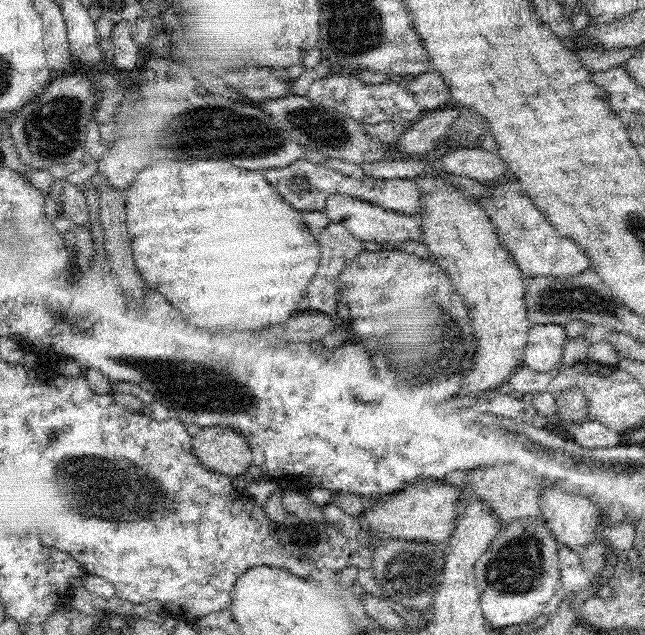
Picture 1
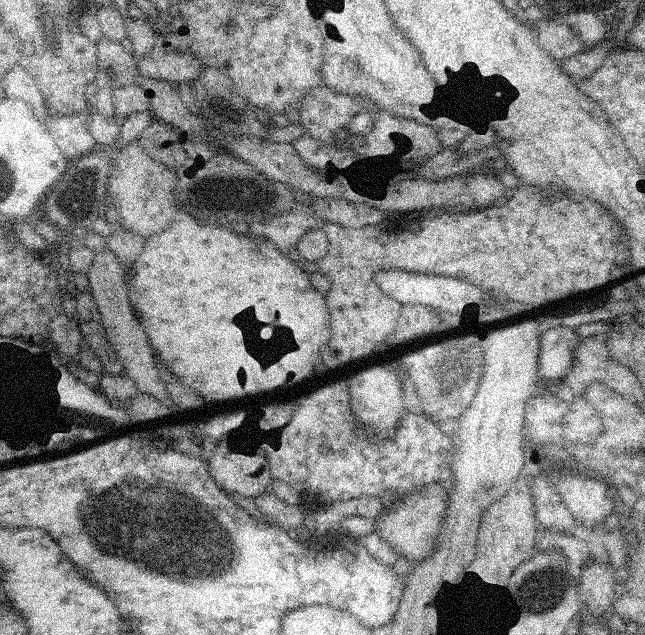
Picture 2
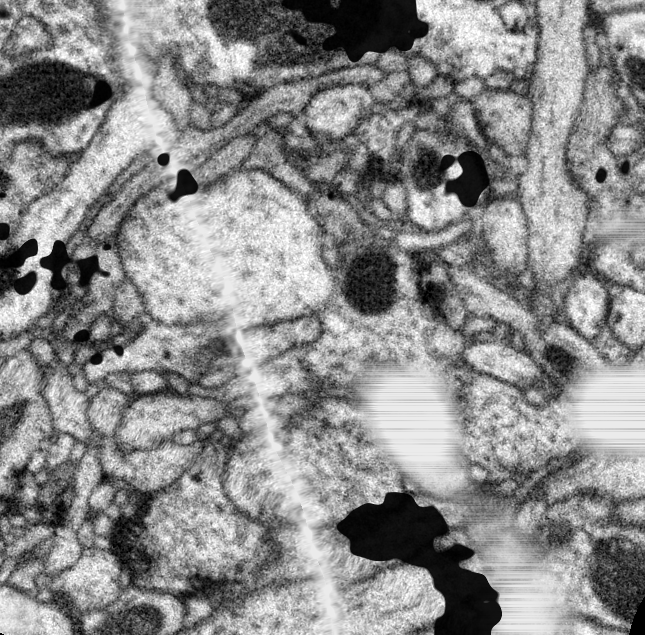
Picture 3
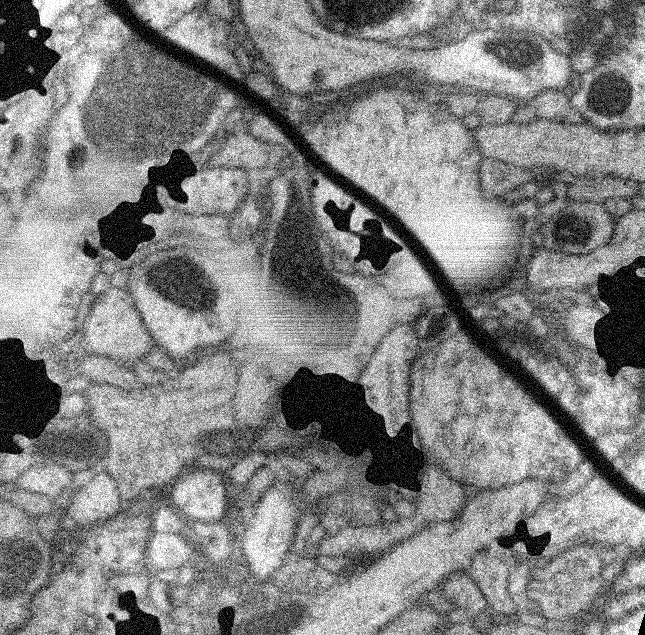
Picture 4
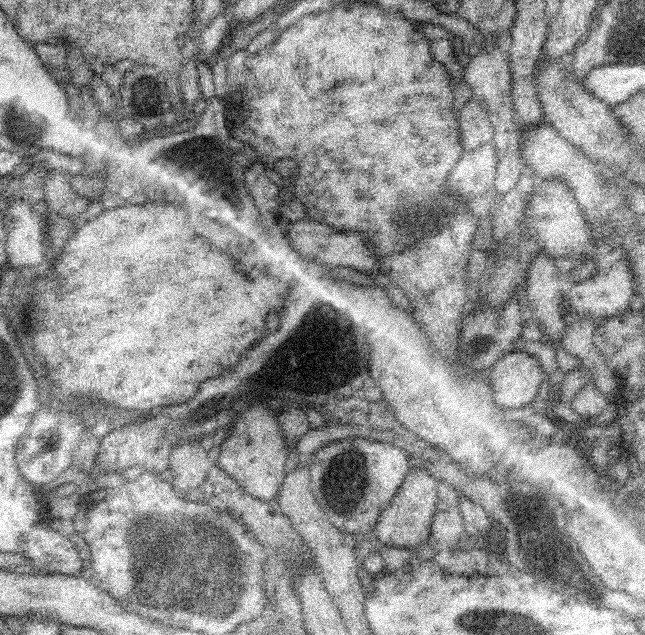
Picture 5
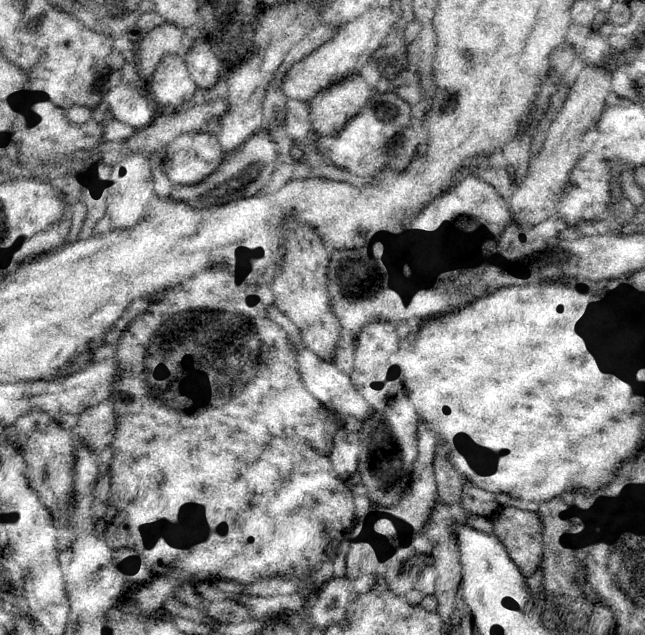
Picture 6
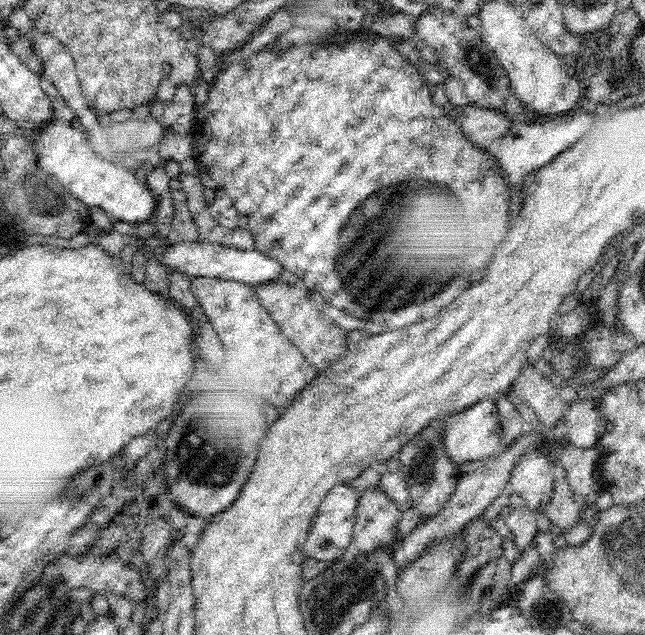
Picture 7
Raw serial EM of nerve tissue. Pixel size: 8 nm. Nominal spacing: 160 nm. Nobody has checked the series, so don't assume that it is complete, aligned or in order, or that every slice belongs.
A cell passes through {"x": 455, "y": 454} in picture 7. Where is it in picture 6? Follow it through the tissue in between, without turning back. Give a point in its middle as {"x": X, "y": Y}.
{"x": 191, "y": 157}

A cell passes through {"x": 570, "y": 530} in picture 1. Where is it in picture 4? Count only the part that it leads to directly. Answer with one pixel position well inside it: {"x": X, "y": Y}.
{"x": 96, "y": 503}

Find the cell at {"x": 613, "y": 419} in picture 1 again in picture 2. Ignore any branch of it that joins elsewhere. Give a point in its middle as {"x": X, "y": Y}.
{"x": 593, "y": 361}

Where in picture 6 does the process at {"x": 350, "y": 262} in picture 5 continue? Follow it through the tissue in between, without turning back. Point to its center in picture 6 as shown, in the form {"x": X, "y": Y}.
{"x": 334, "y": 387}

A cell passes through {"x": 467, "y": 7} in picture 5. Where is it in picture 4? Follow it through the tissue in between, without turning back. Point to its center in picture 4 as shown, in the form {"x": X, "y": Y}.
{"x": 563, "y": 595}

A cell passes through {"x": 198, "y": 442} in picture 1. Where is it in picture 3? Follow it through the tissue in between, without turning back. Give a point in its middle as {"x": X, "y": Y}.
{"x": 336, "y": 112}

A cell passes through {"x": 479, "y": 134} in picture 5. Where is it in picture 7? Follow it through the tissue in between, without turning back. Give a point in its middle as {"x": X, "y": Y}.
{"x": 482, "y": 126}

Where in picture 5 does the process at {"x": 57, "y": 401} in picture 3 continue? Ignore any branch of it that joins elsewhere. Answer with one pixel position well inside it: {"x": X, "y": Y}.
{"x": 33, "y": 186}

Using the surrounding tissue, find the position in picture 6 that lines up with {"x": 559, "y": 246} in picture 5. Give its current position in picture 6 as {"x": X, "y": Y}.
{"x": 87, "y": 266}

